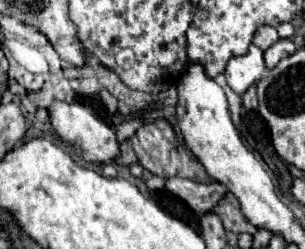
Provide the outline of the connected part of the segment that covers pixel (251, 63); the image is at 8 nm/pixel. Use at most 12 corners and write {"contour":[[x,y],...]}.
{"contour":[[252,44],[244,56],[232,56],[224,76],[242,96],[262,78],[262,50]]}

